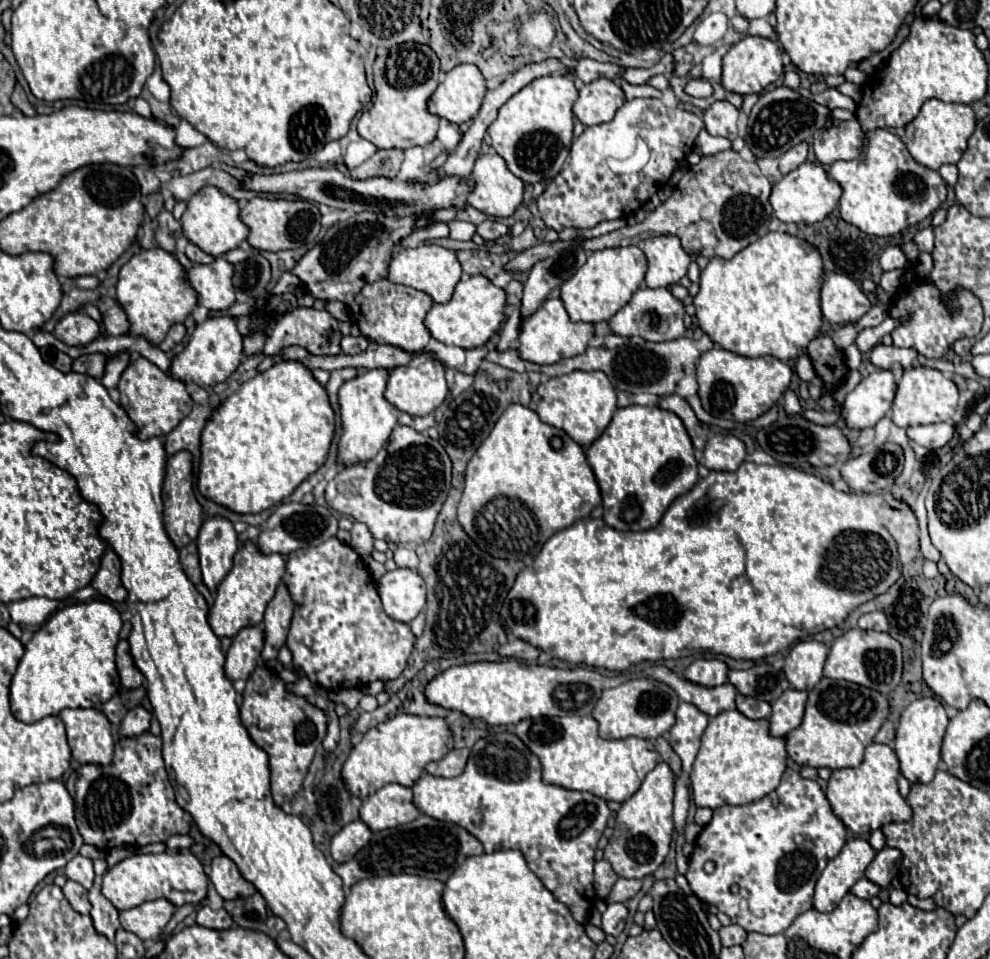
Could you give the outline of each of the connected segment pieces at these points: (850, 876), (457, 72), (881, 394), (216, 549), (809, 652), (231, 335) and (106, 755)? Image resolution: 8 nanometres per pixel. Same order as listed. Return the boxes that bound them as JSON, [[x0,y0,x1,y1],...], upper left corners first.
[[813,839,875,913],[429,65,485,123],[841,369,895,429],[197,517,239,595],[785,641,827,691],[169,317,243,387],[59,709,113,765]]

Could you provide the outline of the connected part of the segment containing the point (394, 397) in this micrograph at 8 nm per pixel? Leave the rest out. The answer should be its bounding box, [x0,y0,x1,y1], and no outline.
[385,359,447,417]

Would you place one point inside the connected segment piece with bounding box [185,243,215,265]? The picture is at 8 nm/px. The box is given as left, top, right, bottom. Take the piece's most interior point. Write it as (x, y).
(195, 255)

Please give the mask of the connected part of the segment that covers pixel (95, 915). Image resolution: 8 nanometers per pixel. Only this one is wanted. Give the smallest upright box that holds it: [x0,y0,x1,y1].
[89,877,119,941]

